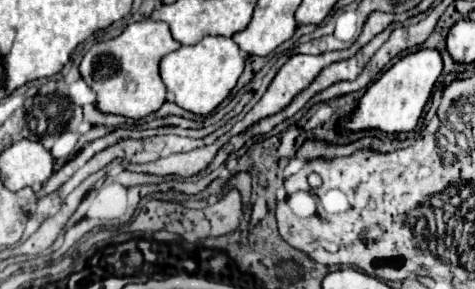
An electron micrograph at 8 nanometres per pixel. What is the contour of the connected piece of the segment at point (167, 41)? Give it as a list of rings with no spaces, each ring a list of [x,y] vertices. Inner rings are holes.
[[[150,18],[132,22],[120,36],[94,44],[80,62],[80,74],[96,92],[96,106],[102,112],[138,120],[156,112],[166,102],[166,86],[158,74],[158,62],[178,46],[180,44],[172,38],[166,22],[156,22]]]

